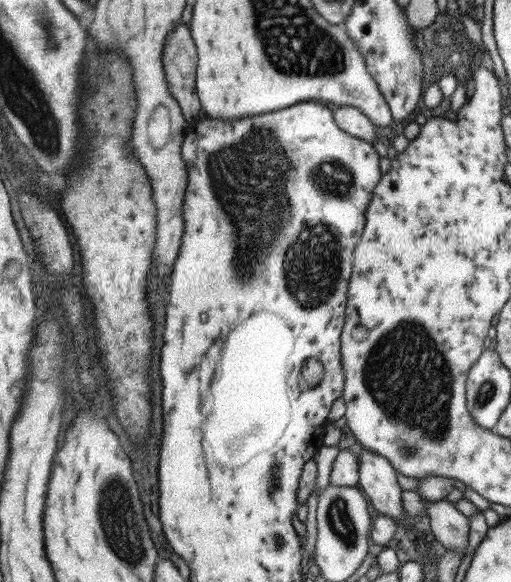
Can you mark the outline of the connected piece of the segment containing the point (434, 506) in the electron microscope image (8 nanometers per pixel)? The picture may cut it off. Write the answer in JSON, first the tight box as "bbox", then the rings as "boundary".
{"bbox":[426,498,469,558],"boundary":[[[445,498],[428,503],[426,513],[435,540],[445,549],[460,553],[462,558],[467,543],[469,518],[454,509],[453,503]]]}

